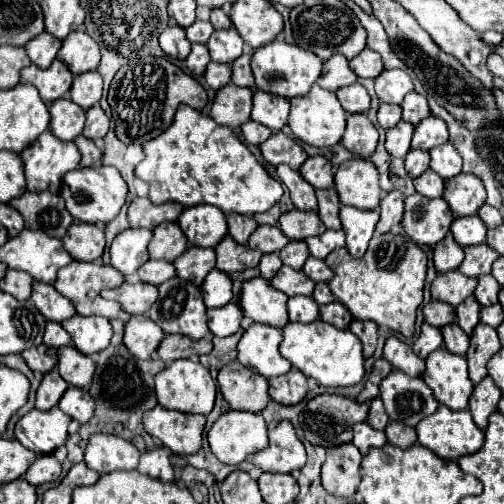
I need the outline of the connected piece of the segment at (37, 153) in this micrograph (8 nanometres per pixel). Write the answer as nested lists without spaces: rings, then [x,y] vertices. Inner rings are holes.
[[[50,130],[40,134],[20,156],[30,192],[60,192],[64,174],[80,164],[80,152],[74,142],[62,142]]]

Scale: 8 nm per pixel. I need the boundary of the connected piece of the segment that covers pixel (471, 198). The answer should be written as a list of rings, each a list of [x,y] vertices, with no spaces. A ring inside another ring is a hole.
[[[458,174],[444,182],[444,200],[448,202],[454,216],[472,216],[486,200],[484,184],[474,174]]]

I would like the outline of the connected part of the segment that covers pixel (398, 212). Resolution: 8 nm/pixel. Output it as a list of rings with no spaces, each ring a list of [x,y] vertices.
[[[388,192],[382,196],[380,200],[380,222],[376,224],[376,230],[380,234],[390,232],[396,224],[402,222],[402,214],[404,214],[404,196],[402,192]]]

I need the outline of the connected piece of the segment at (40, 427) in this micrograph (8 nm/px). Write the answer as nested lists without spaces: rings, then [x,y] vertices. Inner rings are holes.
[[[34,408],[16,422],[14,434],[24,448],[36,452],[38,456],[50,454],[56,448],[64,446],[70,420],[72,418],[60,408],[52,408],[48,412],[40,412]]]

